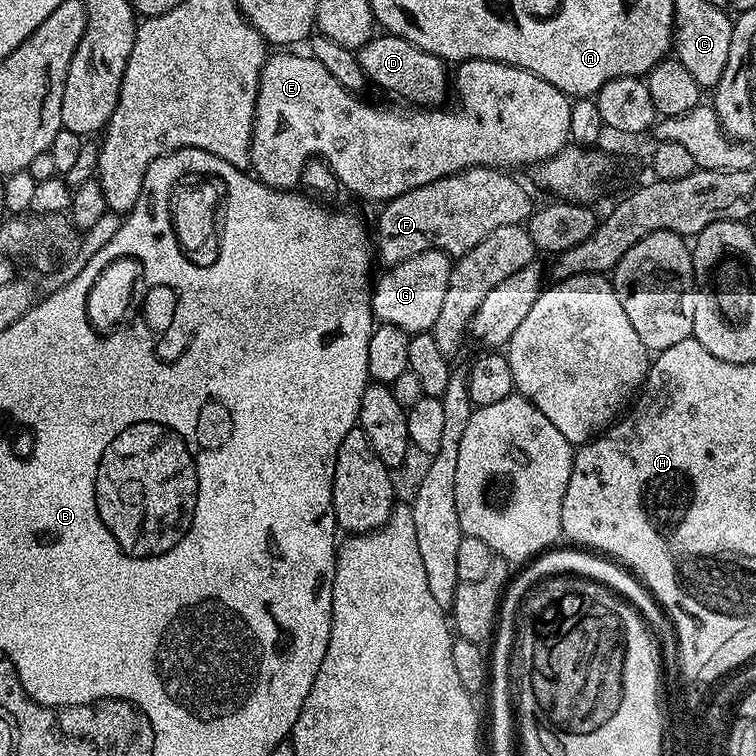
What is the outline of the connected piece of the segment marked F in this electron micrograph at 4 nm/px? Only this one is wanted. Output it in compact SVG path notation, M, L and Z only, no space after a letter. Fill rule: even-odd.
M467 168L387 201L376 220L376 232L374 228L374 252L379 263L381 260L384 266L391 266L406 262L406 258L414 258L414 254L422 254L426 250L438 250L459 258L474 250L474 246L478 246L482 238L494 234L494 230L511 224L524 224L534 211L534 203L527 190L512 176L515 175L498 168Z

